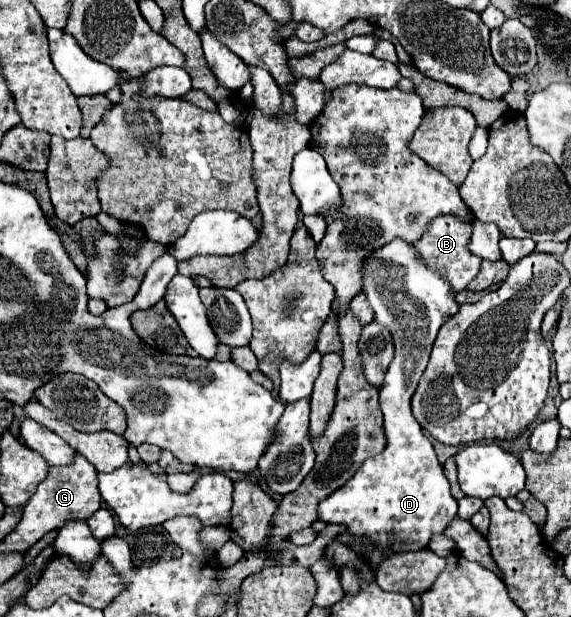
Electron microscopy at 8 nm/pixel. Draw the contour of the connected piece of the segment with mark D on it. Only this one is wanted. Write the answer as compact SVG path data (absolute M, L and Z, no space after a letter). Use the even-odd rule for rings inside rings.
M399 237L369 253L363 261L361 277L363 293L375 313L375 323L391 333L395 345L395 357L379 389L387 447L377 457L363 461L359 471L343 487L319 501L319 519L345 525L347 531L337 541L353 545L373 567L391 553L425 549L431 535L443 533L447 523L457 515L457 501L449 491L443 467L437 461L431 441L411 413L411 395L427 367L439 325L459 305L447 277L423 261L413 243ZM353 537L369 537L379 549L363 549L351 541Z

